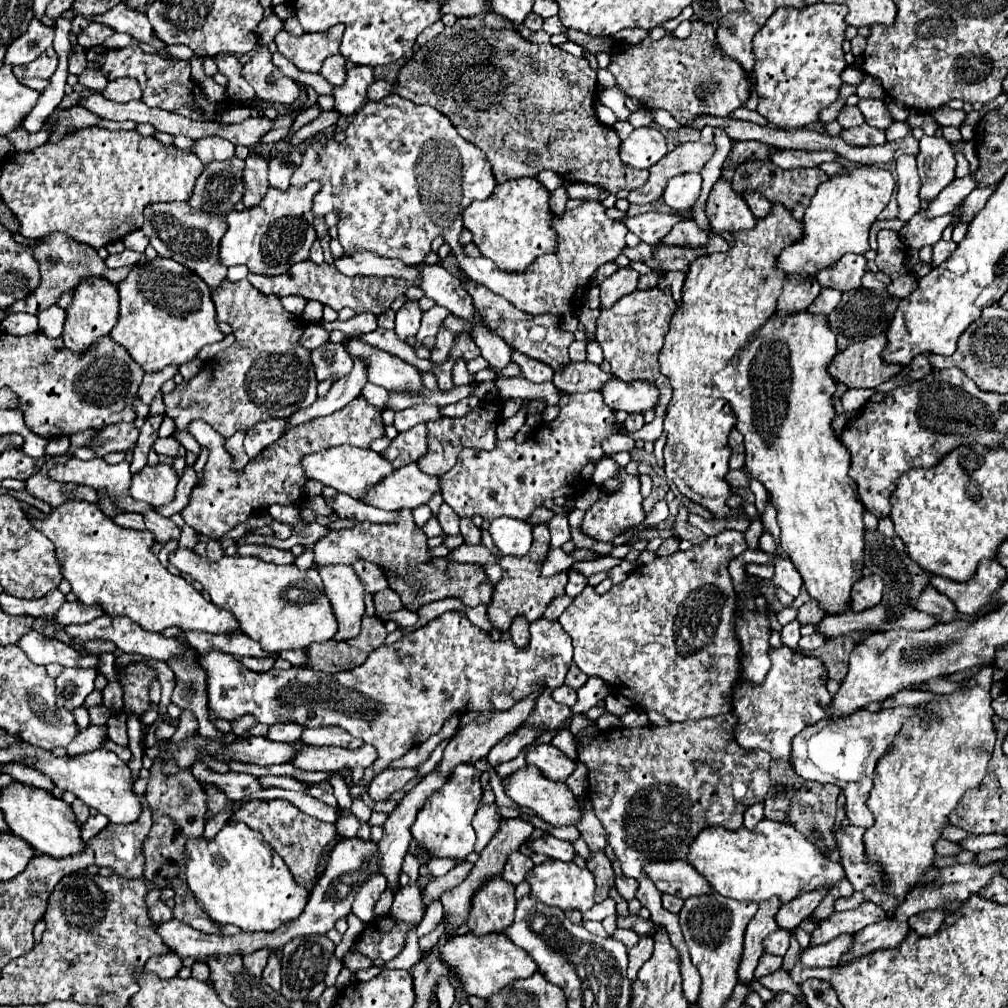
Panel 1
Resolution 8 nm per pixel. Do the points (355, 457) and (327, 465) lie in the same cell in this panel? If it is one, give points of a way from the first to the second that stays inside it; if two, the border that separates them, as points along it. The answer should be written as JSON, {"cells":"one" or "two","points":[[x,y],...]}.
{"cells":"one","points":[[341,467]]}

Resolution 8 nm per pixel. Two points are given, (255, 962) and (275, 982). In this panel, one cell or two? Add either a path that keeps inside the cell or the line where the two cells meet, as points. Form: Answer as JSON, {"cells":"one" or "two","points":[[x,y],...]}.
{"cells":"two","points":[[262,977],[263,970],[267,965],[269,954],[272,951]]}

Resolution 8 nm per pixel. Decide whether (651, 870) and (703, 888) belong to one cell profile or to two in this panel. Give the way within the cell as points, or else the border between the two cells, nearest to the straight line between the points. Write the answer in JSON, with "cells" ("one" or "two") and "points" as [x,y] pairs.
{"cells":"one","points":[[679,870]]}

